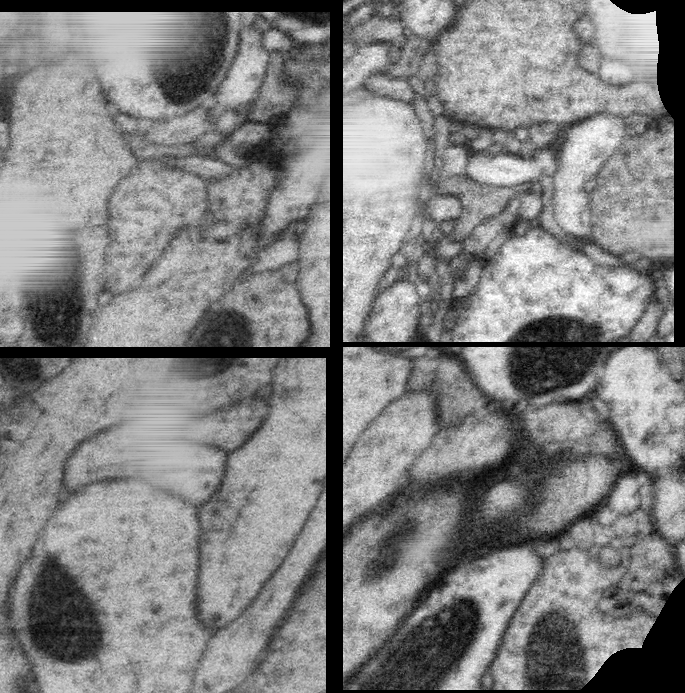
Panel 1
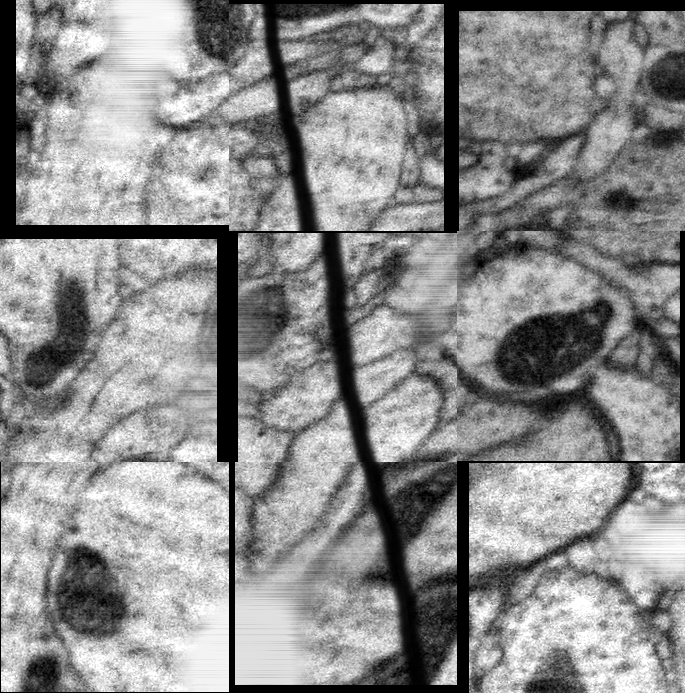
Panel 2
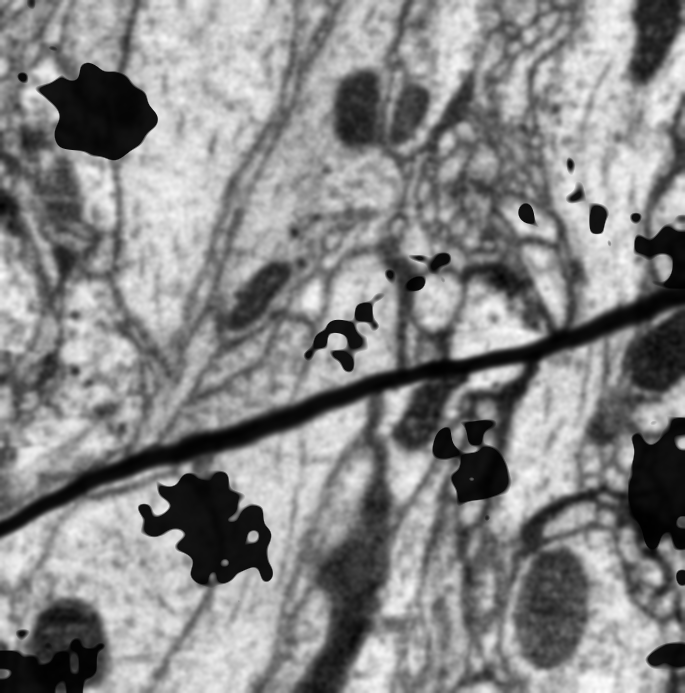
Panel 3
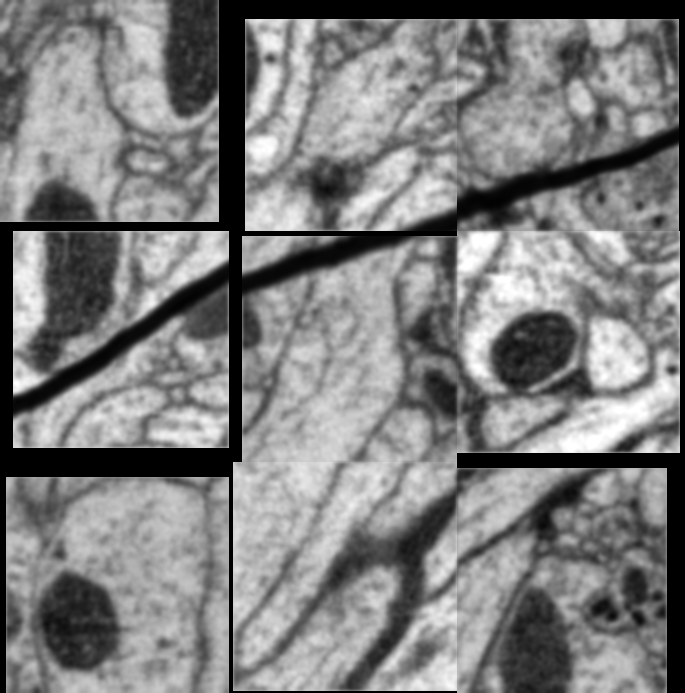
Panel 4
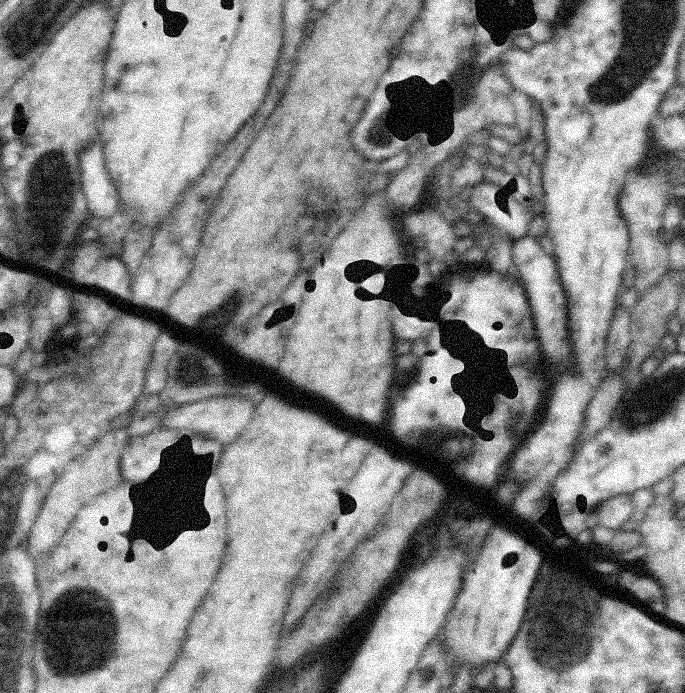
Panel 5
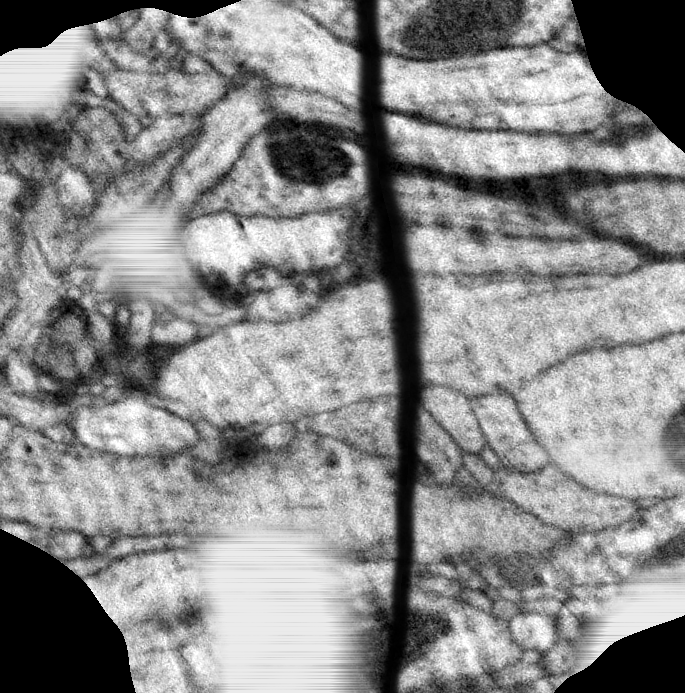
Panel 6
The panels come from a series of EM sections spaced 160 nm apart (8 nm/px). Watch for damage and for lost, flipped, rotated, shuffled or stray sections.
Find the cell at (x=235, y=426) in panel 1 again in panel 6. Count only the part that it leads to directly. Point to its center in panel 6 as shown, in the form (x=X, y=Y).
(x=448, y=406)

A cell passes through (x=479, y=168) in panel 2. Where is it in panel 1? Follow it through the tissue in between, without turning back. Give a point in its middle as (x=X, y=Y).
(x=509, y=169)

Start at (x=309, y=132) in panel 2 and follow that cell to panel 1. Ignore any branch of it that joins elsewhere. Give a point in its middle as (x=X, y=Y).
(x=359, y=213)

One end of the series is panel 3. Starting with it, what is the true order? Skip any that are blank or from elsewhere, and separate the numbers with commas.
3, 5, 6, 4, 1, 2

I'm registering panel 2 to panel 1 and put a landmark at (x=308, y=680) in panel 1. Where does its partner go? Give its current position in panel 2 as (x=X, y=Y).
(x=351, y=656)

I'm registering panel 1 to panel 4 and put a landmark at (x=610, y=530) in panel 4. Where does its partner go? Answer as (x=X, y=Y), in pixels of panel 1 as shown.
(x=631, y=527)

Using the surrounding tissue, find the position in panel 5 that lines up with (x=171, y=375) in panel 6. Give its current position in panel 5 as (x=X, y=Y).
(x=405, y=182)

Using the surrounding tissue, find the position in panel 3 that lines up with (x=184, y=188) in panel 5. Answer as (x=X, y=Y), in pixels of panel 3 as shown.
(x=196, y=188)

